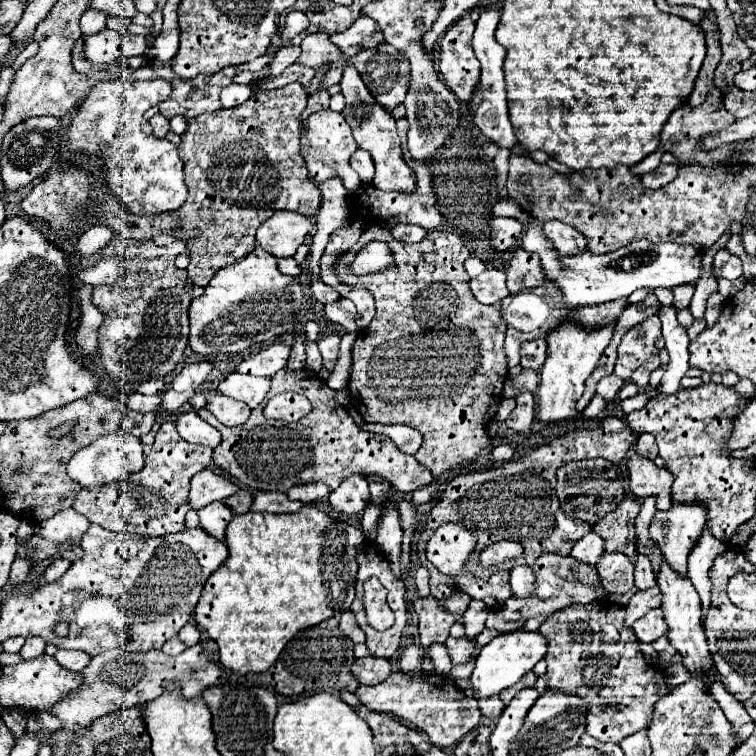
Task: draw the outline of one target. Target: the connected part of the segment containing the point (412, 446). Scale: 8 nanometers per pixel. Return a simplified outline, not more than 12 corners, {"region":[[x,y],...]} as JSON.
{"region":[[365,424],[369,432],[383,434],[403,454],[421,446],[419,430],[405,424]]}

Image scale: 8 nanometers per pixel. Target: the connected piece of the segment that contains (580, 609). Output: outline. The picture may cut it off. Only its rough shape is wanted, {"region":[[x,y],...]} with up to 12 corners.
{"region":[[625,608],[553,612],[547,688],[587,700],[585,732],[619,744],[651,724],[665,674]]}

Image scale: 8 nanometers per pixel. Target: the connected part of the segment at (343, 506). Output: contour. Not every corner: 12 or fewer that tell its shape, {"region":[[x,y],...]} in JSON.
{"region":[[349,476],[331,492],[337,512],[361,514],[369,502],[363,476]]}

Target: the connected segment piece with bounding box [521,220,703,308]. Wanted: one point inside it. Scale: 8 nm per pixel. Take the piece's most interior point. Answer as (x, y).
(587, 279)

